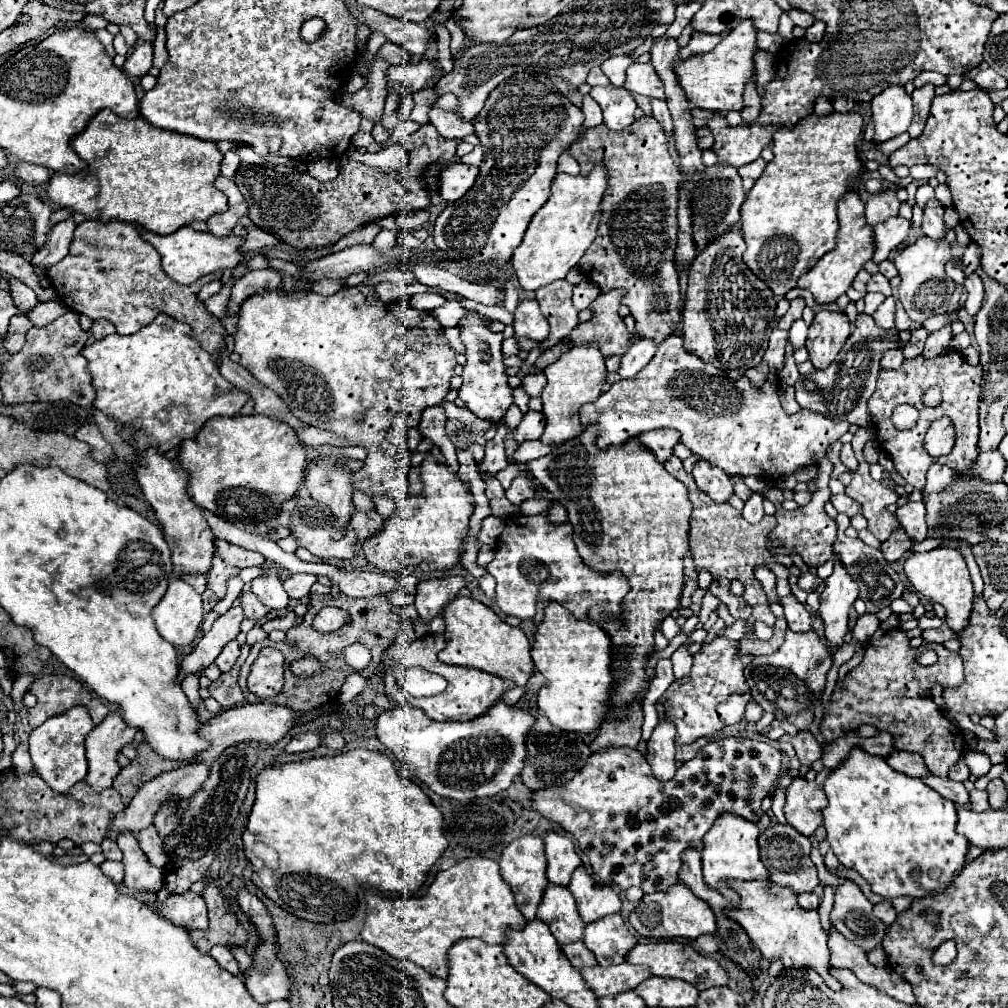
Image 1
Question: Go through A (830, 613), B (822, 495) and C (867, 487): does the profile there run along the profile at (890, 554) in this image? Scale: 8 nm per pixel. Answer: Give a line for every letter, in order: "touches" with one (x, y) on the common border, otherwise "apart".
A: apart
B: apart
C: touches (891, 534)

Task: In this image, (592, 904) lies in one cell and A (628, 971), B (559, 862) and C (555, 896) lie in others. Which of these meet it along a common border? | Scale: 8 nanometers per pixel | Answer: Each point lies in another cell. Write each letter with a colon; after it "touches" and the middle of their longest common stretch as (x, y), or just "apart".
A: apart
B: touches (572, 873)
C: touches (576, 905)

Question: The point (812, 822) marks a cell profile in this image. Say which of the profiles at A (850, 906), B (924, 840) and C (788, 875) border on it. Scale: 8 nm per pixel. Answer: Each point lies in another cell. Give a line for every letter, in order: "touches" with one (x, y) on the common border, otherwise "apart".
A: apart
B: touches (827, 803)
C: touches (797, 831)

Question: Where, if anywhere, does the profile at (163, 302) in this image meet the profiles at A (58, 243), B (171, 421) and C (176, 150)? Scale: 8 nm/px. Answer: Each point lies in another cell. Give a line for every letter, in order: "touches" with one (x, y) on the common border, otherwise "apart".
A: touches (68, 250)
B: touches (178, 321)
C: touches (112, 220)

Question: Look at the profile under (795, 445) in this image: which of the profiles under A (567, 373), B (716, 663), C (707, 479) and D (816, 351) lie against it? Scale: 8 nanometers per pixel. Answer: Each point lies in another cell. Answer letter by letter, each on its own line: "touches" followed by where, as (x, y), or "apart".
A: touches (582, 406)
B: apart
C: touches (716, 465)
D: apart

